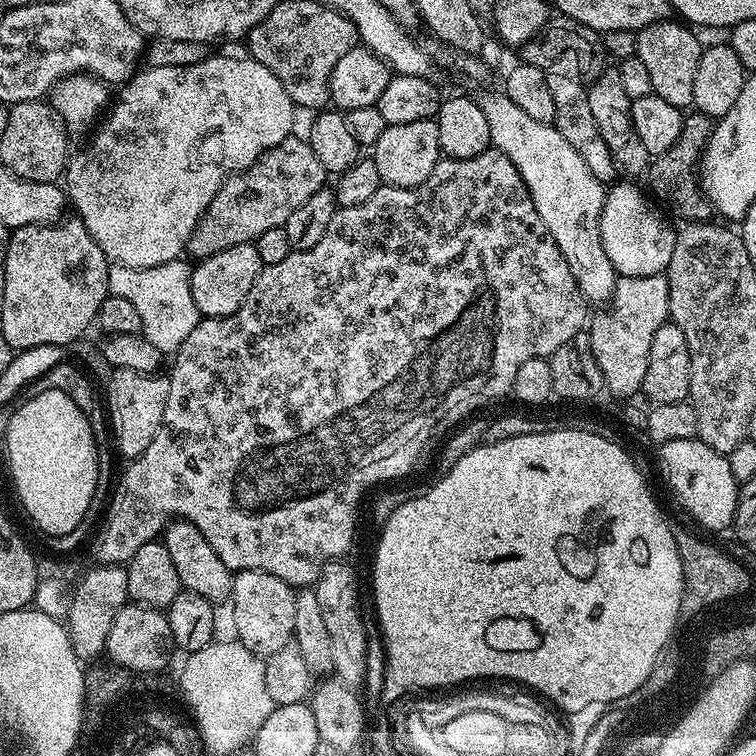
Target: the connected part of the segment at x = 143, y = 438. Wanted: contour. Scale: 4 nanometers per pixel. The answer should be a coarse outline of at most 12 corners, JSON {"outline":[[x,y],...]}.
{"outline":[[115,369],[106,419],[114,448],[135,458],[150,446],[168,376]]}

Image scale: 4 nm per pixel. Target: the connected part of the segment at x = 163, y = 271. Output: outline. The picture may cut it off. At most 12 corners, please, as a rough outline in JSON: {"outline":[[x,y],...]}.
{"outline":[[111,265],[108,293],[137,308],[141,335],[174,354],[202,319],[191,265]]}

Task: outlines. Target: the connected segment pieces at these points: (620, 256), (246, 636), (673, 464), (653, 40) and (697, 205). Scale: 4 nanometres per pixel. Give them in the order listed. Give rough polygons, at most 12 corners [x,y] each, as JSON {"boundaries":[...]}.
{"boundaries":[[[632,185],[604,198],[600,233],[617,275],[661,275],[677,231]],[[232,577],[235,639],[267,658],[293,643],[297,589]],[[698,438],[659,445],[687,515],[731,529],[740,489],[727,455]],[[656,20],[636,33],[635,55],[653,93],[693,107],[705,49],[687,23]],[[697,112],[646,177],[655,199],[683,221],[707,221],[700,157],[714,127]]]}

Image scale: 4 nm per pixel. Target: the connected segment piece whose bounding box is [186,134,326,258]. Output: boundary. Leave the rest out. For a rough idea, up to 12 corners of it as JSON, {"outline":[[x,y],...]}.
{"outline":[[287,136],[225,180],[189,257],[283,228],[325,187],[307,139]]}

